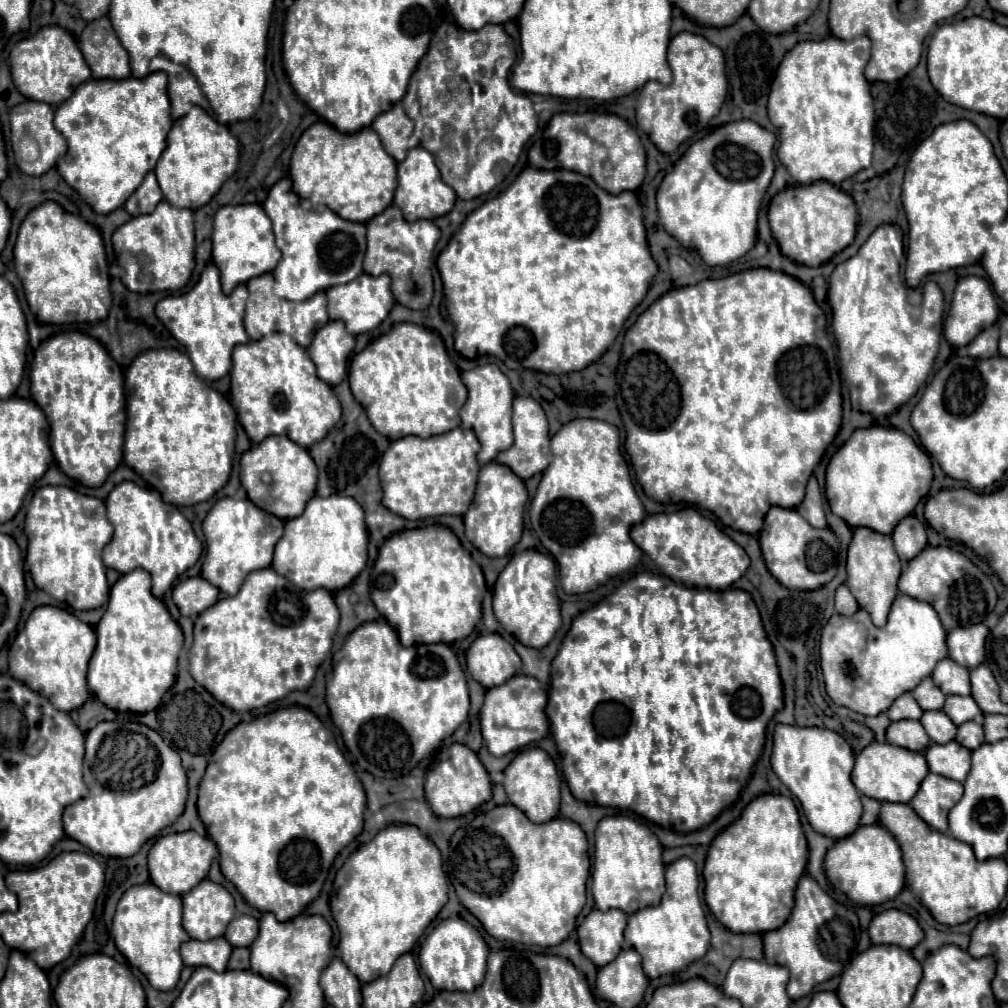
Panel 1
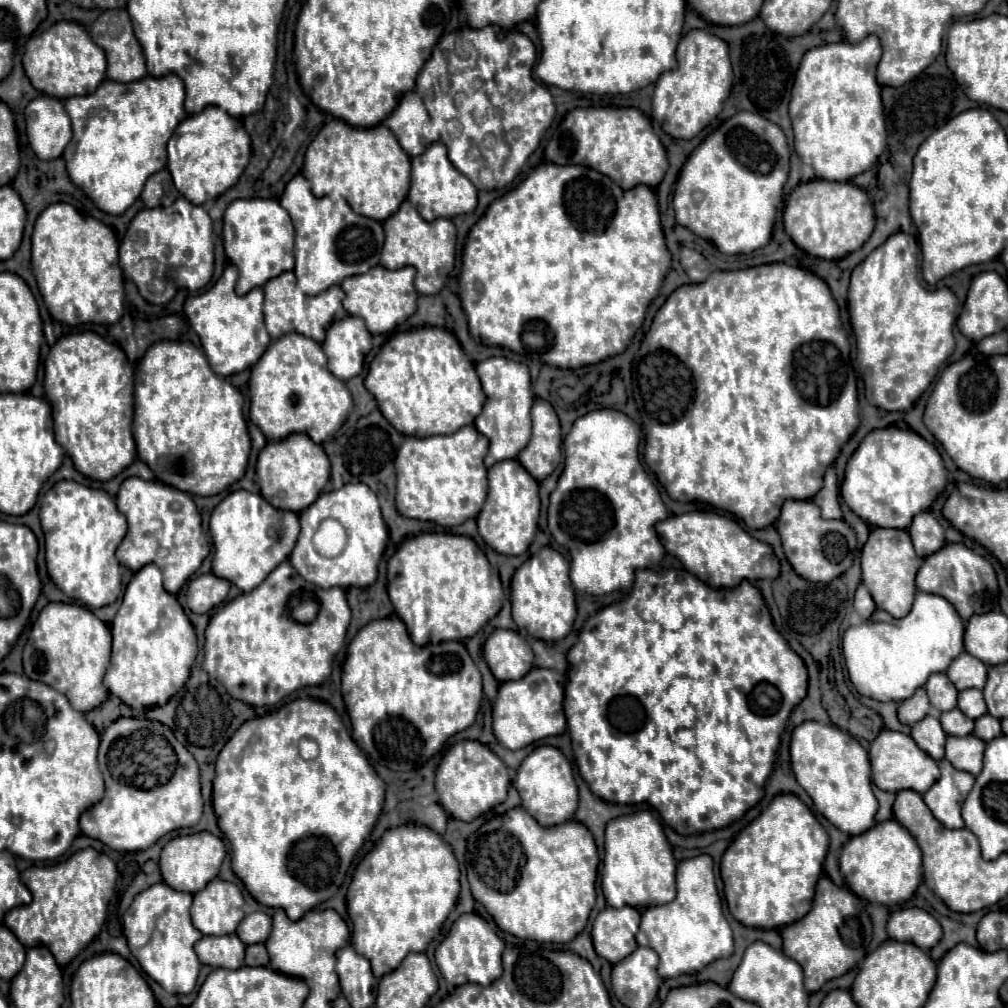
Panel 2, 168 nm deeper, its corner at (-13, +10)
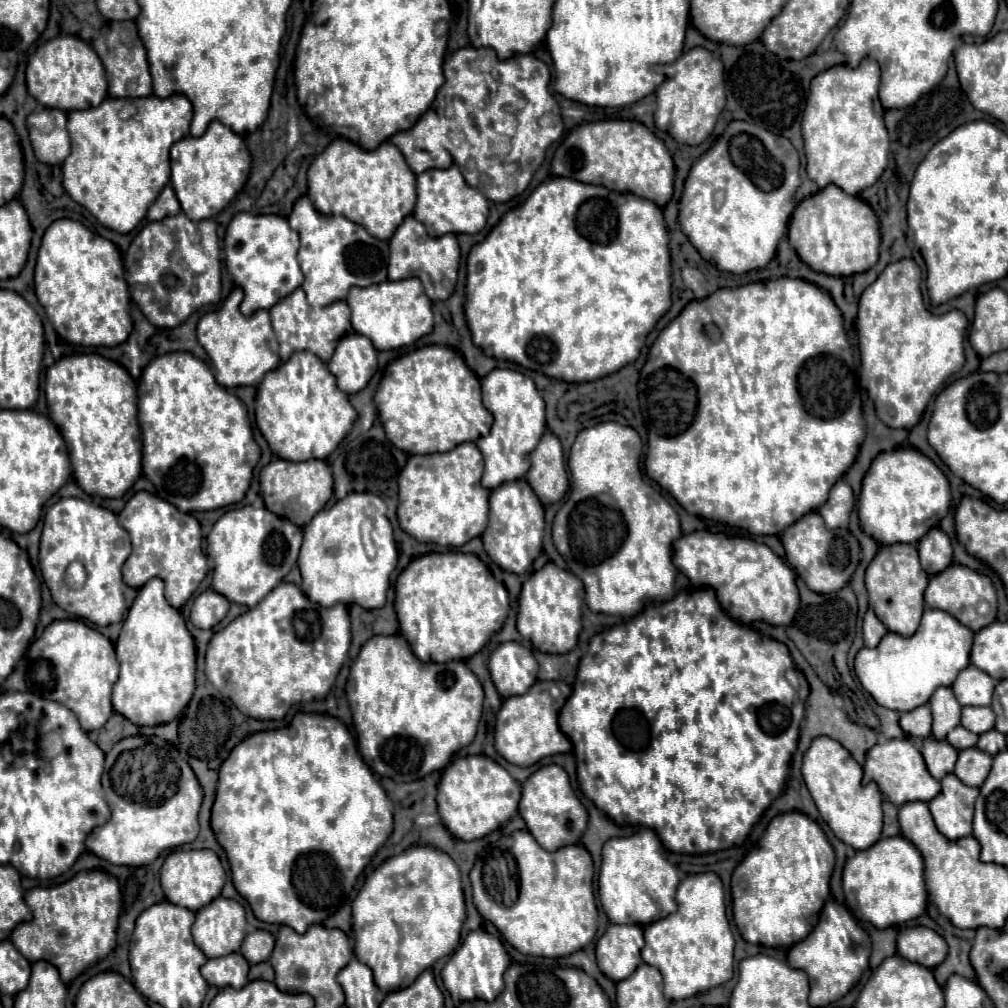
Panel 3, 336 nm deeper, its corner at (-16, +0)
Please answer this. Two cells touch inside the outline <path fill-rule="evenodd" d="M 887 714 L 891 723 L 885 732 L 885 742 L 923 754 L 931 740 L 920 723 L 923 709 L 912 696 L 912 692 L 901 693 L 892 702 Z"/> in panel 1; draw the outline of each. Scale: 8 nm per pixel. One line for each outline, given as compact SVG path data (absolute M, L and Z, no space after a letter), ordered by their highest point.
M906 692L901 693L900 697L892 702L887 714L890 722L904 719L920 720L923 715L923 709L912 696L912 692Z
M904 719L891 721L885 732L885 742L889 745L897 745L912 752L924 753L931 740L920 720Z

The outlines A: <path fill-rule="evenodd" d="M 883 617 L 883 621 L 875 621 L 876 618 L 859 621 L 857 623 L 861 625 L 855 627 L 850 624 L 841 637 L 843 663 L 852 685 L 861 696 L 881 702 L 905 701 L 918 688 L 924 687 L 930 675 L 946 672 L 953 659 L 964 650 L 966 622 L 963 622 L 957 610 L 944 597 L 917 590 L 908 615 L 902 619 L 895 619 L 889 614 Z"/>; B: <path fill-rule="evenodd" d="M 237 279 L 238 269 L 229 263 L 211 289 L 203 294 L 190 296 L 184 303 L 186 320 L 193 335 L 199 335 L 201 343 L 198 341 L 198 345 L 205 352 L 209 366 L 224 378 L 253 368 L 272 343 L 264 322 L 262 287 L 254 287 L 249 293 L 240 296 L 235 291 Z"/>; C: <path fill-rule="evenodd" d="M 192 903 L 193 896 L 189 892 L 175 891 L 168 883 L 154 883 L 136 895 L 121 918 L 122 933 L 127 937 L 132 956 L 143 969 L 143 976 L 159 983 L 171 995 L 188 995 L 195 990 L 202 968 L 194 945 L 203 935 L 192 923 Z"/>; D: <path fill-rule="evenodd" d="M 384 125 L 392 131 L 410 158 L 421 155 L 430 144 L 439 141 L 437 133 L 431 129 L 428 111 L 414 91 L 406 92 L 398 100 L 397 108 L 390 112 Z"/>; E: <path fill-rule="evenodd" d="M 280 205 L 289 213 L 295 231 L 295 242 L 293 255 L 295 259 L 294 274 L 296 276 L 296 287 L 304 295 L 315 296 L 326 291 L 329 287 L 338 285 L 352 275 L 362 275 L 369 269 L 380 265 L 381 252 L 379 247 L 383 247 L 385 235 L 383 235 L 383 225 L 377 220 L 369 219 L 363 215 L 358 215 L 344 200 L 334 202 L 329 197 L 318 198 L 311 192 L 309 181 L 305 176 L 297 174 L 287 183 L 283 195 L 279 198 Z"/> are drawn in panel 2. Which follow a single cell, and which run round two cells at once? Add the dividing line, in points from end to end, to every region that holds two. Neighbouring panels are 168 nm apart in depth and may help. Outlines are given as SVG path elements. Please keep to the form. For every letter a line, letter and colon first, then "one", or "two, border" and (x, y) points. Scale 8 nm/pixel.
A: one
B: one
C: one
D: one
E: one

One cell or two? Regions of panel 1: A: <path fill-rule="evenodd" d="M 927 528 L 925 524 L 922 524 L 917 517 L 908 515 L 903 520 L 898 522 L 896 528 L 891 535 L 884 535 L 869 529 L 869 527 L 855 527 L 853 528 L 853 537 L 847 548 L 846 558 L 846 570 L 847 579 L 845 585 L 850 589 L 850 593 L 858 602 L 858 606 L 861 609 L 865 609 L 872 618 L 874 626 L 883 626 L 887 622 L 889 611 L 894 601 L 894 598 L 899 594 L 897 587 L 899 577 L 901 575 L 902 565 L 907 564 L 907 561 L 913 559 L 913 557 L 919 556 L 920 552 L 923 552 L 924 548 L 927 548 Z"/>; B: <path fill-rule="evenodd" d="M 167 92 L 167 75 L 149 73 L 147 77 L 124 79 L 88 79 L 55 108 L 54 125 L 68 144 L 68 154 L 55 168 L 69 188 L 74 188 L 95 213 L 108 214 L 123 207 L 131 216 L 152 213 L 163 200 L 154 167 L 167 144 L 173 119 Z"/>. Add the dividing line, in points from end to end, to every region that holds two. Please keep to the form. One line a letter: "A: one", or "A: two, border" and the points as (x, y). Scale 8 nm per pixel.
A: two, border (891, 535), (893, 549), (902, 564)
B: two, border (152, 170), (143, 177), (127, 197), (123, 206)

